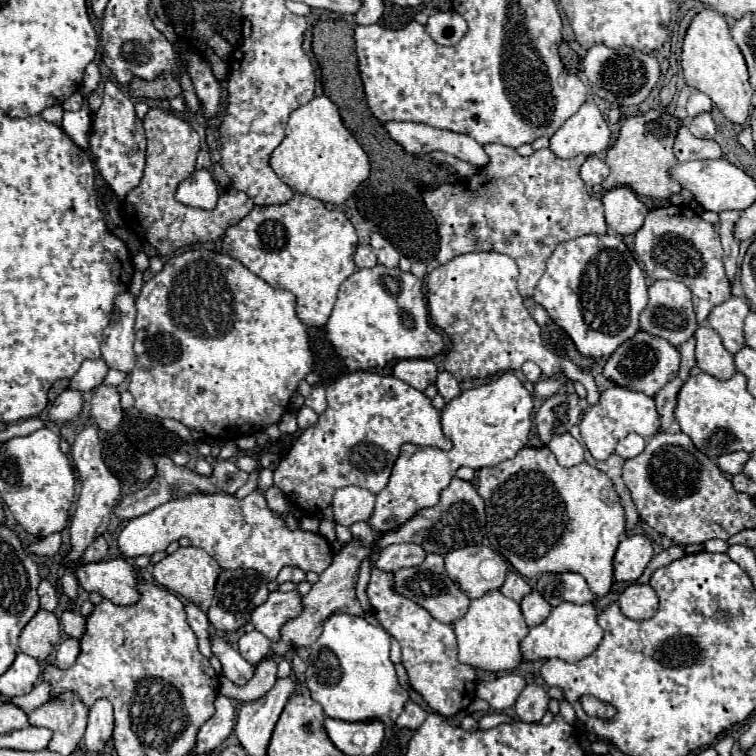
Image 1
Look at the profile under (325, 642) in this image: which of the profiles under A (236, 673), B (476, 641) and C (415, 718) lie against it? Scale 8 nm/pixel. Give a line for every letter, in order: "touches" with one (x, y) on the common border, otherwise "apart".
A: apart
B: apart
C: touches (400, 713)

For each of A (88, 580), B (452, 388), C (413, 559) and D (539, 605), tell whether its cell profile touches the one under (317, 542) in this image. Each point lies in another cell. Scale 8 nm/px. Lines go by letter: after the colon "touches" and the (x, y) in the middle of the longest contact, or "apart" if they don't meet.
A: touches (125, 557)
B: apart
C: apart
D: apart

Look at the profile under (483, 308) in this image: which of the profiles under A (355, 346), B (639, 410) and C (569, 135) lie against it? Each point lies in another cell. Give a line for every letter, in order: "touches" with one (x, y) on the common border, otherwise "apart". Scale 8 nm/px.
A: touches (428, 312)
B: touches (596, 403)
C: apart

